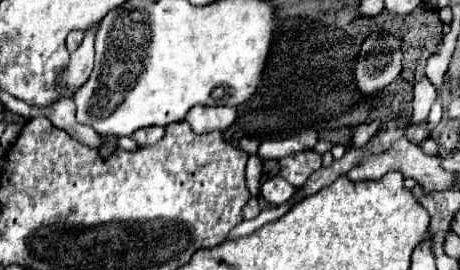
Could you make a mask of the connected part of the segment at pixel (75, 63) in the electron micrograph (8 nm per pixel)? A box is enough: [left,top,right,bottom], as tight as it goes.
[61,28,95,90]

